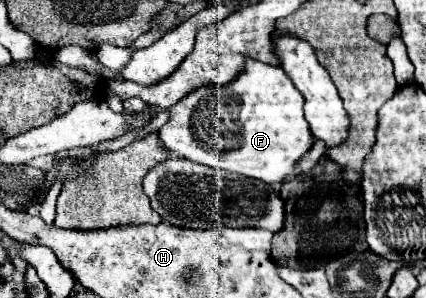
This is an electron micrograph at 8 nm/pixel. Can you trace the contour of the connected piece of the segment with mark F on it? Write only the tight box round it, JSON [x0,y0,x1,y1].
[158,57,312,185]

